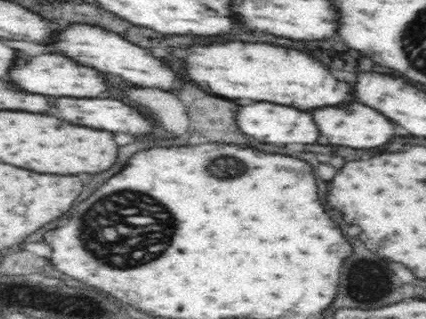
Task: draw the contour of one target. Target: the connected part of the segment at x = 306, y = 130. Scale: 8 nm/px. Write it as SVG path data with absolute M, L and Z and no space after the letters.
M250 102L234 112L234 122L240 132L262 144L314 144L318 140L318 136L314 136L314 122L310 120L310 116L288 106Z

